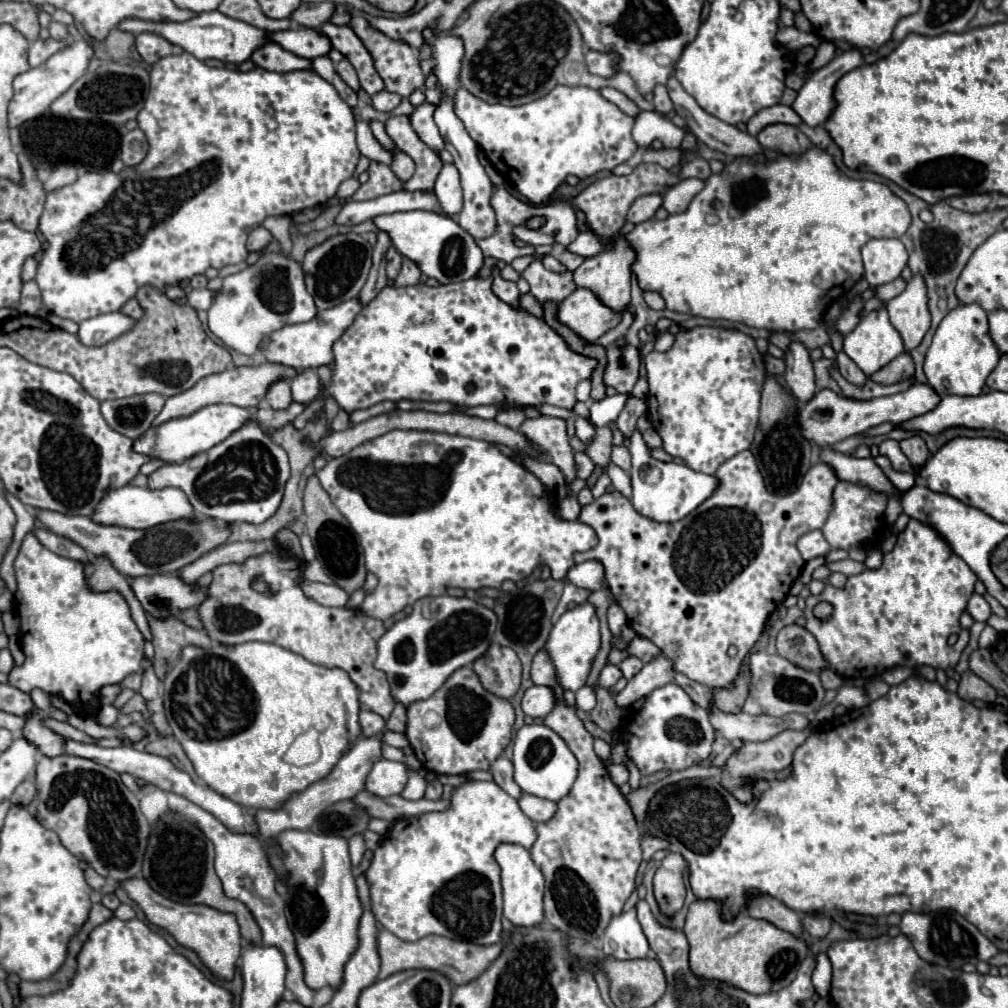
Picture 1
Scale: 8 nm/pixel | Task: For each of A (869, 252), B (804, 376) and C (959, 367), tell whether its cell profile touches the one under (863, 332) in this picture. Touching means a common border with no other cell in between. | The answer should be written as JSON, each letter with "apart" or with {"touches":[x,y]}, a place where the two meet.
{"A":"apart","B":"apart","C":"apart"}

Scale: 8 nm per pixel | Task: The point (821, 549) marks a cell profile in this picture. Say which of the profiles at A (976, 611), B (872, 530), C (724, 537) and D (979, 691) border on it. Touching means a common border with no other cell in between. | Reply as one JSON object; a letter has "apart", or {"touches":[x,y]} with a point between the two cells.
{"A":"apart","B":{"touches":[825,539]},"C":{"touches":[799,538]},"D":"apart"}

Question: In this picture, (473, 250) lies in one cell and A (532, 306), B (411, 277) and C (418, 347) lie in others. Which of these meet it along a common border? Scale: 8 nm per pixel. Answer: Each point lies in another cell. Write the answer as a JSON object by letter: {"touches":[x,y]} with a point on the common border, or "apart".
{"A":"apart","B":{"touches":[415,264]},"C":{"touches":[457,281]}}

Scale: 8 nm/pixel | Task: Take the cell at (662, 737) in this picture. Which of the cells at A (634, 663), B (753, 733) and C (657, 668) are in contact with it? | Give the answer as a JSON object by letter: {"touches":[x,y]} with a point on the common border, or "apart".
{"A":"apart","B":{"touches":[710,722]},"C":{"touches":[659,686]}}

